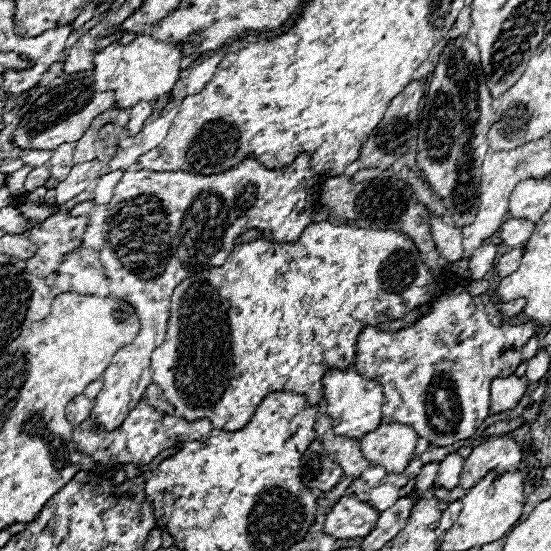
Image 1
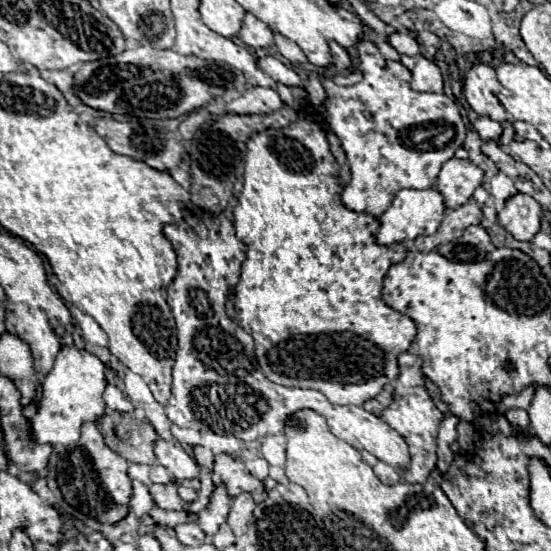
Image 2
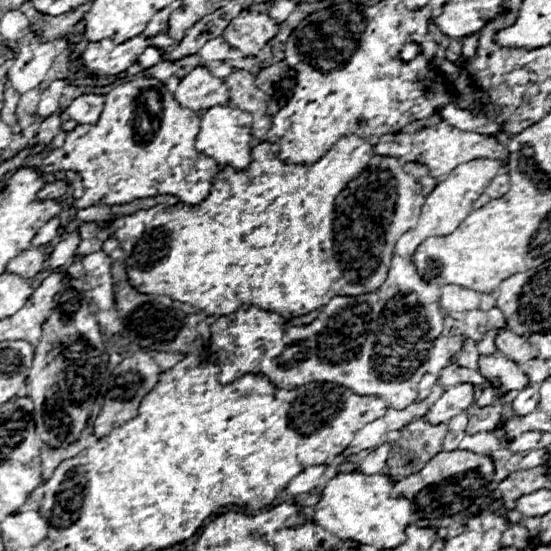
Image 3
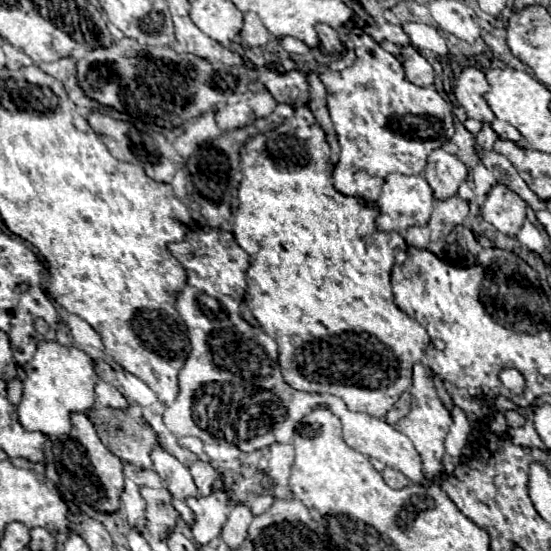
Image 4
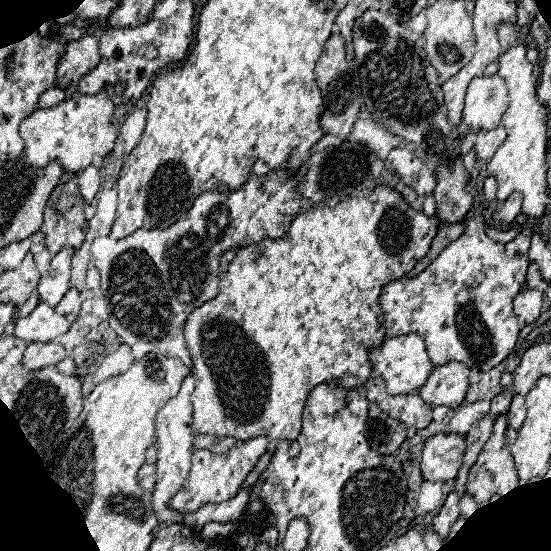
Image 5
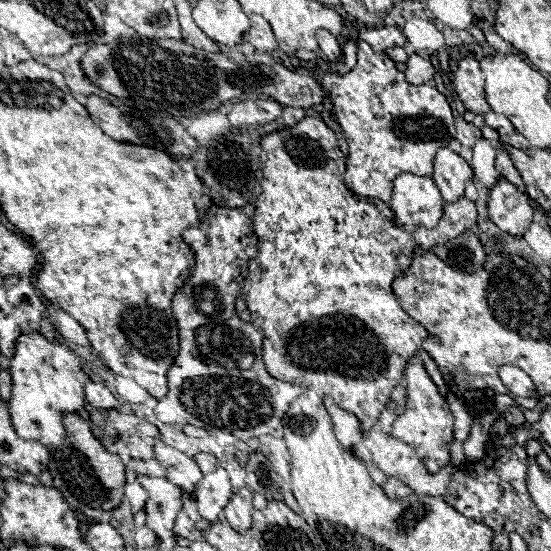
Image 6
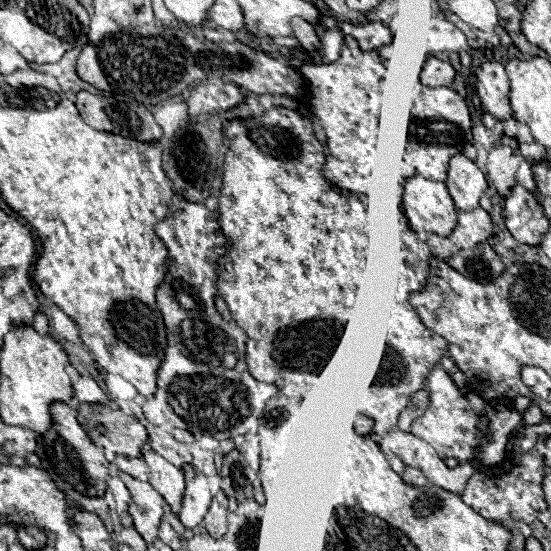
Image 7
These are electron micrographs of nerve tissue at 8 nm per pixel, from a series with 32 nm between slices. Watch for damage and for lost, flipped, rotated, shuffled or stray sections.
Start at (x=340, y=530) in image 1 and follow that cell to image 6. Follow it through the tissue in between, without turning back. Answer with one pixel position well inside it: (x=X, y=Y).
(x=508, y=209)

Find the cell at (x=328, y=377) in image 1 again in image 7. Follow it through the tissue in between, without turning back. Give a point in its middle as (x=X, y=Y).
(x=429, y=207)

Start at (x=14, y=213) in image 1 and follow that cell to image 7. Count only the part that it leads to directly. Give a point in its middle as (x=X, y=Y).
(x=195, y=503)

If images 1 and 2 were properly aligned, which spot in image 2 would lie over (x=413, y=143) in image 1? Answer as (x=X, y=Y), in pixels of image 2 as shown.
(x=158, y=124)

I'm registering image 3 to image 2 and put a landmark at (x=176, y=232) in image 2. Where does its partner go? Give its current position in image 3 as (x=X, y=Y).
(x=226, y=374)

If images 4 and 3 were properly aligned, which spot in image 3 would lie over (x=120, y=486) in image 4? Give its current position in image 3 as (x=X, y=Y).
(x=464, y=453)

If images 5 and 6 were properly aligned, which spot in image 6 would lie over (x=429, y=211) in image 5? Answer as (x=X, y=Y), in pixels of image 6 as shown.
(x=299, y=114)

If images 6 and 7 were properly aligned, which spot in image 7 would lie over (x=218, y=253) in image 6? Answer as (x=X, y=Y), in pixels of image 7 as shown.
(x=187, y=250)

